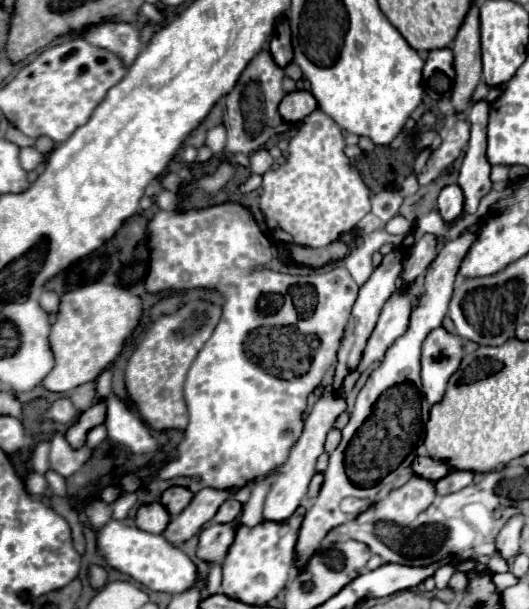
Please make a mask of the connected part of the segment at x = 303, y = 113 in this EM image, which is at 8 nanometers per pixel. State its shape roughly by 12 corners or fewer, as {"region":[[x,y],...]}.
{"region":[[304,90],[286,94],[278,106],[282,122],[296,124],[318,108]]}

